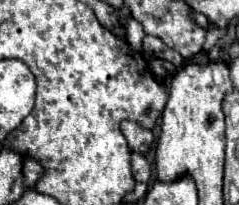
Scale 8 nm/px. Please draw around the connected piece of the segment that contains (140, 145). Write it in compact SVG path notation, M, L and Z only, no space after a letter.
M129 120L121 122L121 132L123 132L123 136L127 138L129 148L135 150L135 152L147 154L149 146L153 144L153 134L151 134L151 130L139 126L137 122L129 122Z

